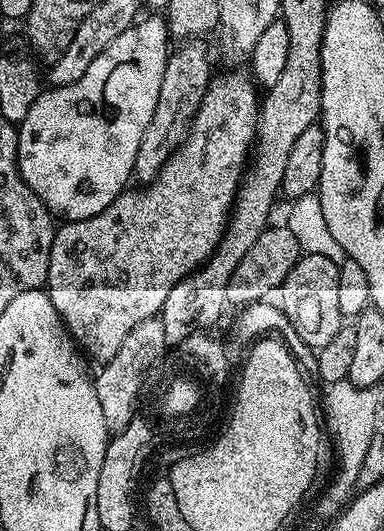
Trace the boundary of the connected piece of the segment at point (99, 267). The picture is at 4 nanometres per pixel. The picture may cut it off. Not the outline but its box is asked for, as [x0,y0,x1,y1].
[45,71,261,362]

